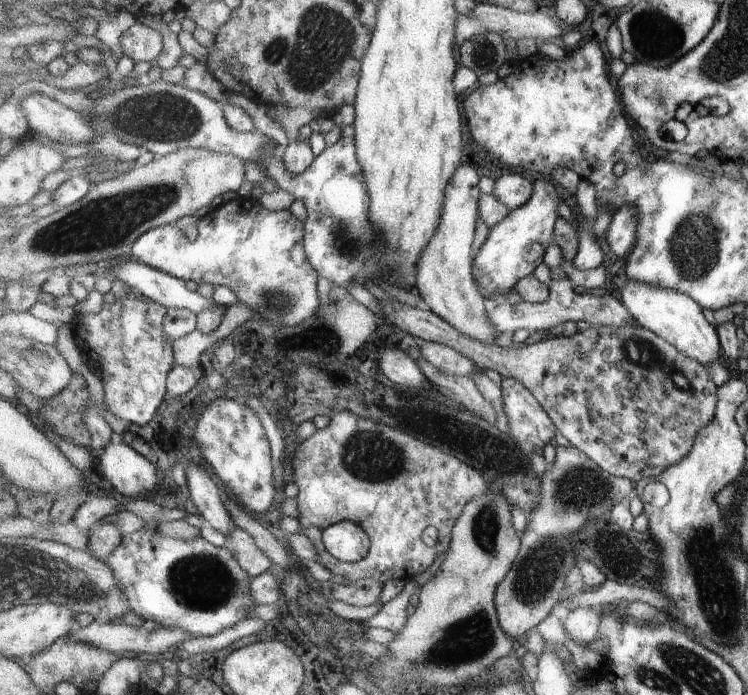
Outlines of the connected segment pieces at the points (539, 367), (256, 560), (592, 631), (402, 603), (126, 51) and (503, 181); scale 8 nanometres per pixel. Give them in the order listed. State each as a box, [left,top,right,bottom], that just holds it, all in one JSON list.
[[379,298,719,483],[223,529,273,579],[564,606,601,646],[362,580,417,633],[121,21,164,62],[494,174,535,211]]

